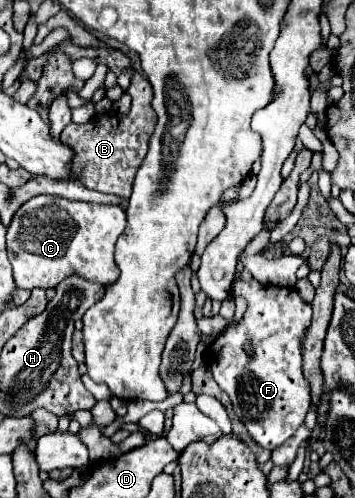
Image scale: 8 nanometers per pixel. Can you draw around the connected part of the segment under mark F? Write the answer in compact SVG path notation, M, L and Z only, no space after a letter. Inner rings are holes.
M256 279L244 283L236 281L234 285L240 285L240 291L244 291L244 297L248 299L248 309L244 313L244 319L224 331L210 347L208 347L208 367L214 373L216 383L220 389L230 397L234 413L242 419L252 439L266 451L274 451L280 447L288 437L294 435L294 431L304 423L304 417L310 409L310 385L302 377L302 335L312 319L312 305L306 303L296 289L292 287L276 287L276 285L262 285ZM252 343L252 355L246 353L244 345Z

